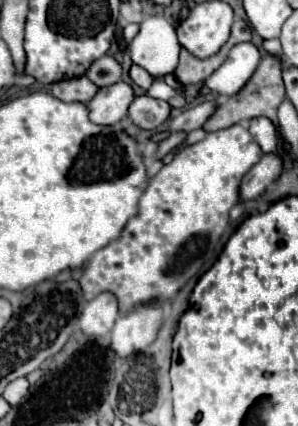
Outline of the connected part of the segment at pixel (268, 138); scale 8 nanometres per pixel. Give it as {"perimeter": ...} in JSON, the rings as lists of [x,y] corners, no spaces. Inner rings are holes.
{"perimeter":[[[255,117],[249,121],[247,127],[249,127],[249,133],[253,135],[253,139],[263,149],[263,153],[277,153],[277,133],[269,119]]]}

